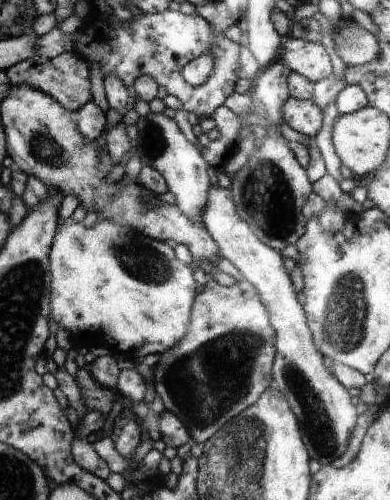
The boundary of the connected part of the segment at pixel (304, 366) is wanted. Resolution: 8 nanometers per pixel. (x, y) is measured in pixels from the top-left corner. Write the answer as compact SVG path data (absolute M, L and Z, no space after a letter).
M211 185L207 191L207 201L201 207L200 217L211 237L218 242L220 257L235 265L240 279L255 287L267 309L271 309L274 315L278 353L273 365L273 379L298 418L311 459L322 465L335 461L341 453L345 453L351 435L349 431L355 427L357 413L349 403L349 395L343 385L323 365L322 355L315 347L305 307L297 300L297 291L281 255L259 241L254 231L237 215L230 188Z

